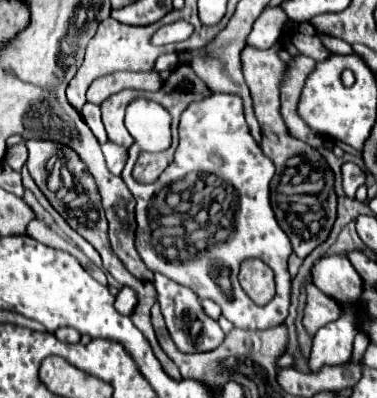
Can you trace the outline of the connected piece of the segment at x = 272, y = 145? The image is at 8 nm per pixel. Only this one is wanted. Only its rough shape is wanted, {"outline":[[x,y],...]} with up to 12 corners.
{"outline":[[277,49],[241,52],[275,163],[271,207],[305,259],[335,221],[333,173],[279,115]]}

